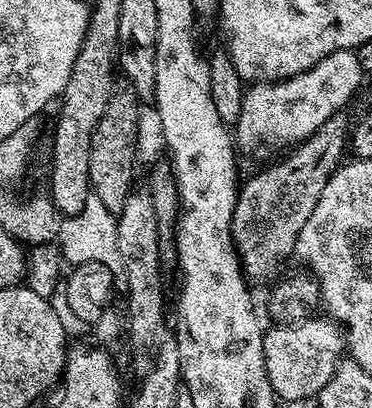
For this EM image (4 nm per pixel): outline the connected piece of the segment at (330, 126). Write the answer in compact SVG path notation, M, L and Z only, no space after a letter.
M341 111L328 118L320 130L291 151L294 152L291 156L284 157L267 172L256 173L247 184L245 181L241 185L230 233L234 249L242 261L243 273L251 281L273 281L283 271L282 263L291 259L300 230L304 230L304 222L308 222L308 214L316 210L316 202L320 194L324 194L328 178L343 163L342 151L347 151L348 137L352 132L351 121L346 121L346 115Z

